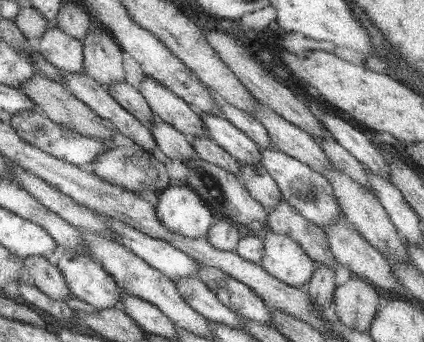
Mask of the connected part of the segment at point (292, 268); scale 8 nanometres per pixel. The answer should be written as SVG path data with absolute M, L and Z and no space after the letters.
M268 231L263 246L264 256L259 264L268 274L299 289L310 281L316 266L294 239Z

